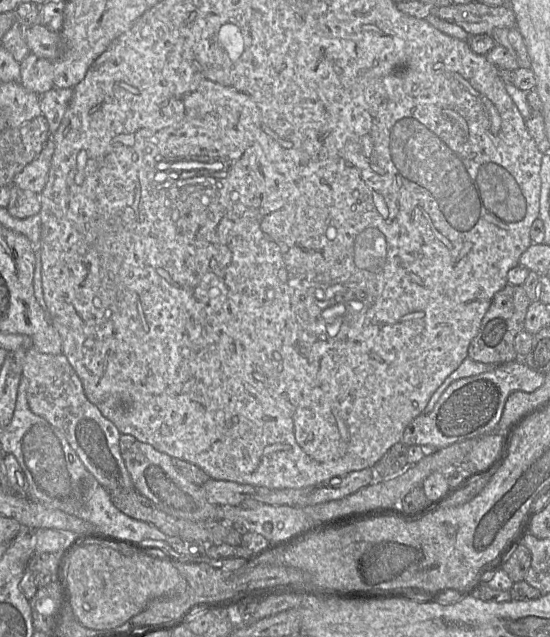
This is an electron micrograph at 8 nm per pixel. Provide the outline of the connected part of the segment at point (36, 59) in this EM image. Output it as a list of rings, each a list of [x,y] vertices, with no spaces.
[[[30,53],[20,62],[19,82],[27,90],[41,95],[54,87],[53,61]]]

